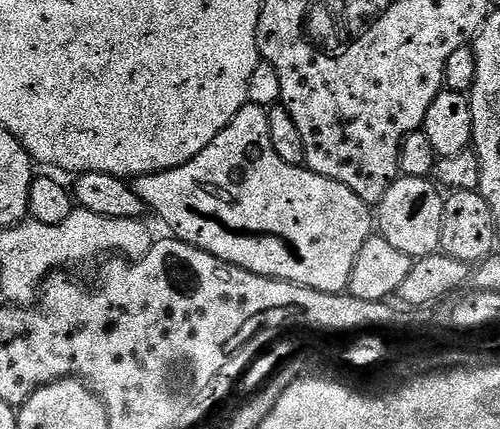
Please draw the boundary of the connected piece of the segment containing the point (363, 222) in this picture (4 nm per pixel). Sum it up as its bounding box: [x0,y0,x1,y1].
[132,103,375,293]

